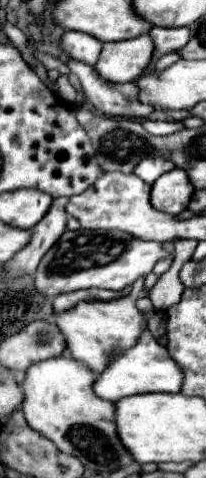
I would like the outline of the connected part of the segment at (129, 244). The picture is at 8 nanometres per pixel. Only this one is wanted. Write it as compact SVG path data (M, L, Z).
M79 228L77 232L65 230L55 246L43 256L35 272L35 288L49 298L81 288L123 290L125 286L131 286L137 278L145 278L153 270L153 266L167 256L169 252L163 250L161 242L139 240L125 232L85 228Z

